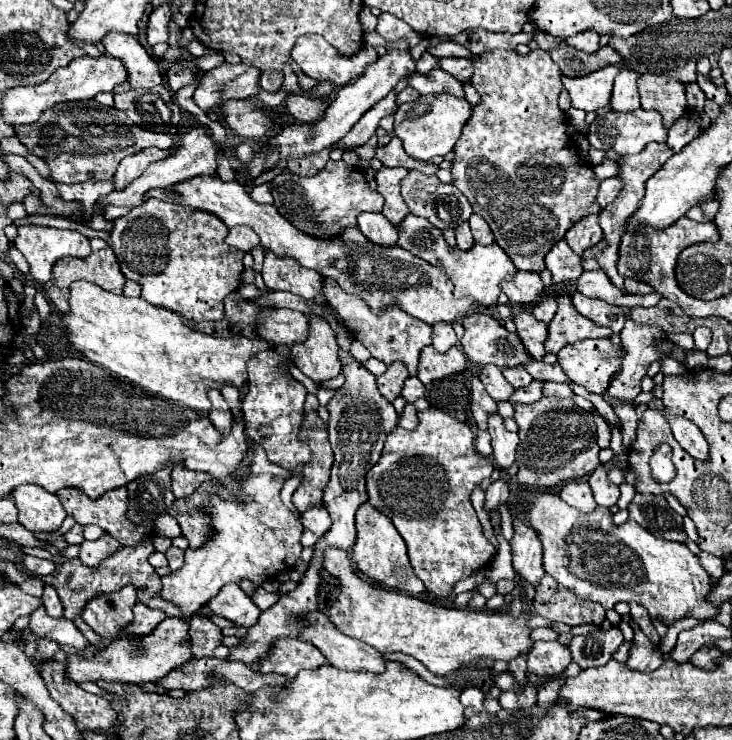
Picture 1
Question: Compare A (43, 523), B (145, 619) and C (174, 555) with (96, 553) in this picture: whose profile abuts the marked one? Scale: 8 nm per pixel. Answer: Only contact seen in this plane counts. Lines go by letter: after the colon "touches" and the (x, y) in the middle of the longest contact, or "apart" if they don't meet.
A: apart
B: apart
C: apart

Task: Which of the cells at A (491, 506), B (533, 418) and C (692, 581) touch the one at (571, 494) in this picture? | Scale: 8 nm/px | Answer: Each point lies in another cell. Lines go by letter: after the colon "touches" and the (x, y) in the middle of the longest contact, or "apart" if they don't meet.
A: apart
B: touches (573, 479)
C: touches (575, 507)

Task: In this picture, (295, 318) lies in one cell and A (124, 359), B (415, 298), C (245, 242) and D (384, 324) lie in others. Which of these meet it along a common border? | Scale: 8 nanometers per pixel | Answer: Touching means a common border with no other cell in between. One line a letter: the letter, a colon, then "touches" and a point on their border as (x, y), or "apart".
A: touches (266, 340)
B: apart
C: apart
D: apart

